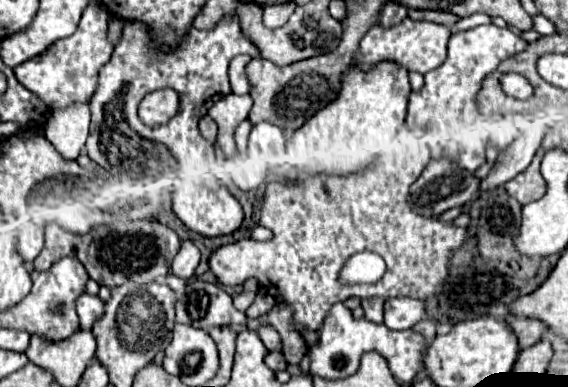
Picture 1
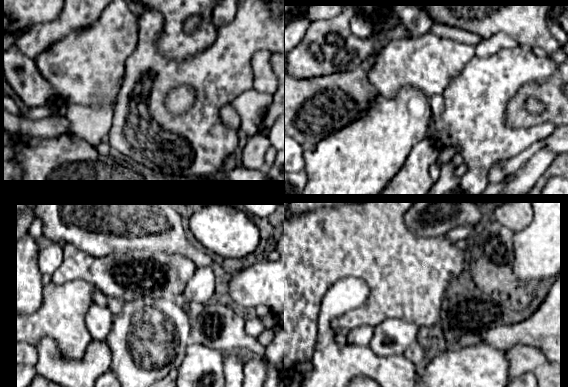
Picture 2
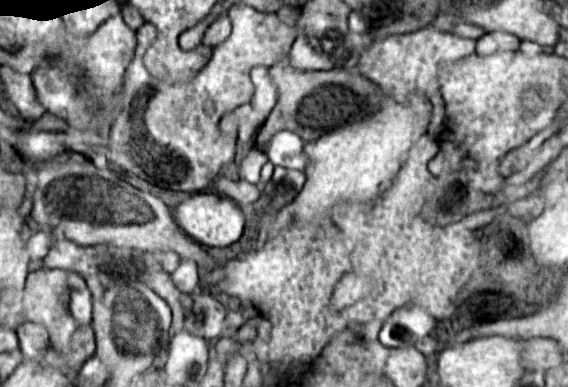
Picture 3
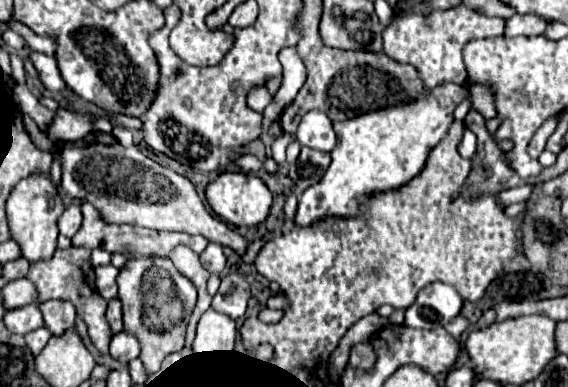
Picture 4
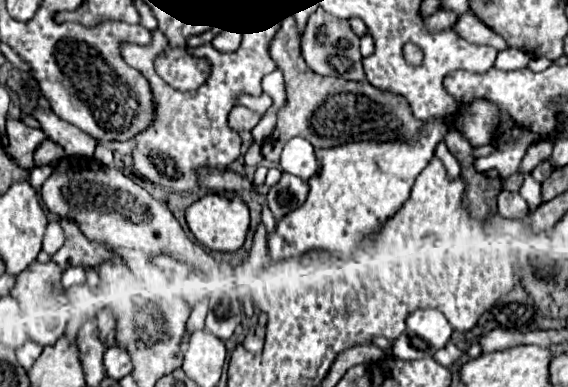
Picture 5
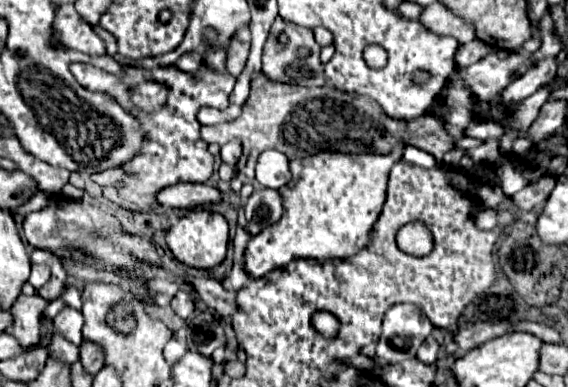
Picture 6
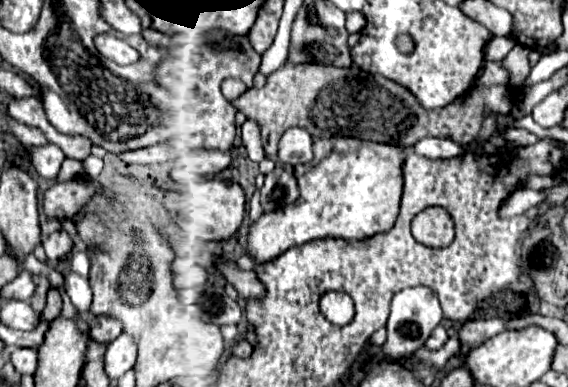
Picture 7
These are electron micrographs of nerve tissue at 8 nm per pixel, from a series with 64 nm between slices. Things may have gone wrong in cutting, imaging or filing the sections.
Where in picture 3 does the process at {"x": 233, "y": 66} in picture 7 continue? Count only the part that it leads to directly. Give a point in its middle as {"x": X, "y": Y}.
{"x": 170, "y": 135}

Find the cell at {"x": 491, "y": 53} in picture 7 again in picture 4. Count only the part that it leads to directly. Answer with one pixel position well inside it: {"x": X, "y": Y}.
{"x": 519, "y": 25}

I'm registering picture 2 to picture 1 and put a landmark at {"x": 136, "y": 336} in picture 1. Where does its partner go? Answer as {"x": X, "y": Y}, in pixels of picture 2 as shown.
{"x": 147, "y": 356}

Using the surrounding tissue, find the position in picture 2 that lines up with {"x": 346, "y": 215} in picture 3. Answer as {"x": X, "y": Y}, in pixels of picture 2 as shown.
{"x": 337, "y": 224}

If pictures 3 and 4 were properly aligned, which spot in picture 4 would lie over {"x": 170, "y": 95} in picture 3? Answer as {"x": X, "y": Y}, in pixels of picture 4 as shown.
{"x": 197, "y": 75}

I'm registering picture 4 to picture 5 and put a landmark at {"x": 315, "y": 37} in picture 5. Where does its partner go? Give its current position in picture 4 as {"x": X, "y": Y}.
{"x": 332, "y": 11}

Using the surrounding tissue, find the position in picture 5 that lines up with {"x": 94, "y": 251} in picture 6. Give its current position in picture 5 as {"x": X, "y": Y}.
{"x": 114, "y": 222}

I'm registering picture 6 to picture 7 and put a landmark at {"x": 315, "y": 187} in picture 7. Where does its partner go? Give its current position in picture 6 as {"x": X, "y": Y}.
{"x": 297, "y": 208}

